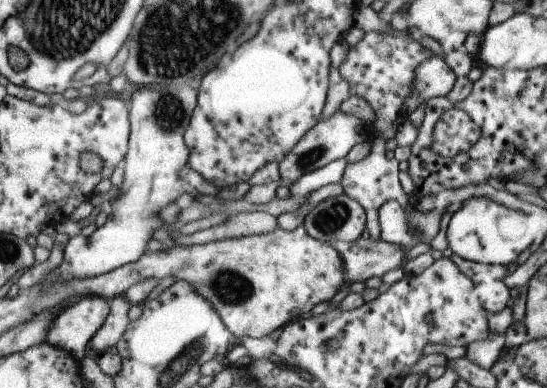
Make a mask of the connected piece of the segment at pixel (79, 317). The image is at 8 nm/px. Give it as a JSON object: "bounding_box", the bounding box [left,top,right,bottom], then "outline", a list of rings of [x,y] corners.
{"bounding_box":[46,296,110,362],"outline":[[[102,296],[75,300],[56,316],[46,341],[62,350],[70,350],[80,362],[88,356],[91,338],[110,314],[110,301]]]}

